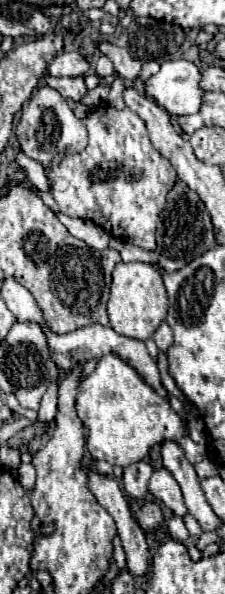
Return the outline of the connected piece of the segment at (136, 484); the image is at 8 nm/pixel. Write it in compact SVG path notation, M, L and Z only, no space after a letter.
M140 460L128 468L124 468L124 492L128 492L130 498L134 500L144 500L148 494L148 480L152 474L152 466L146 460Z

